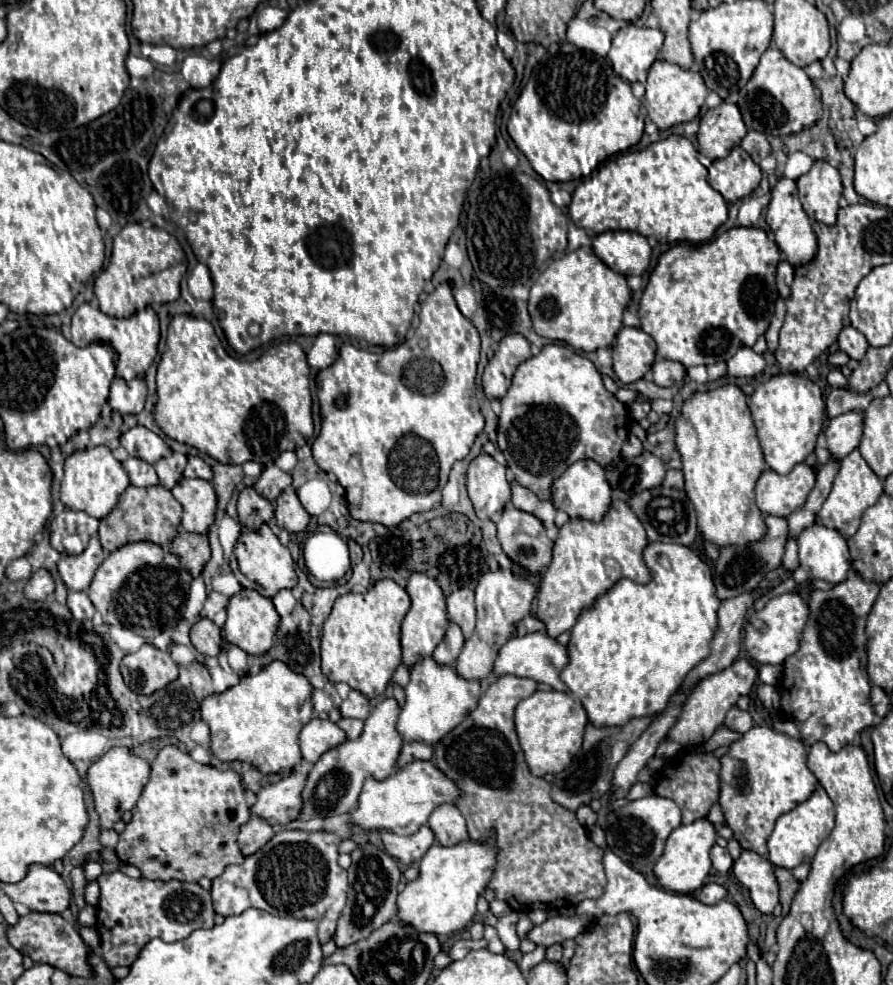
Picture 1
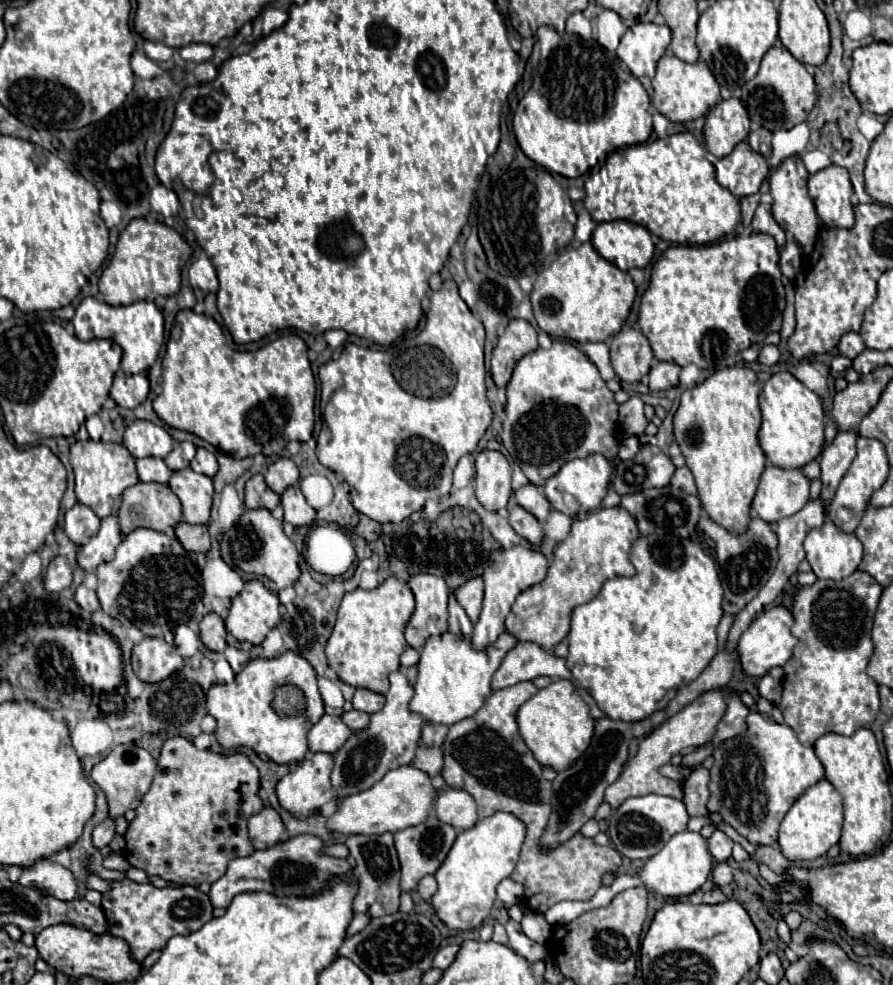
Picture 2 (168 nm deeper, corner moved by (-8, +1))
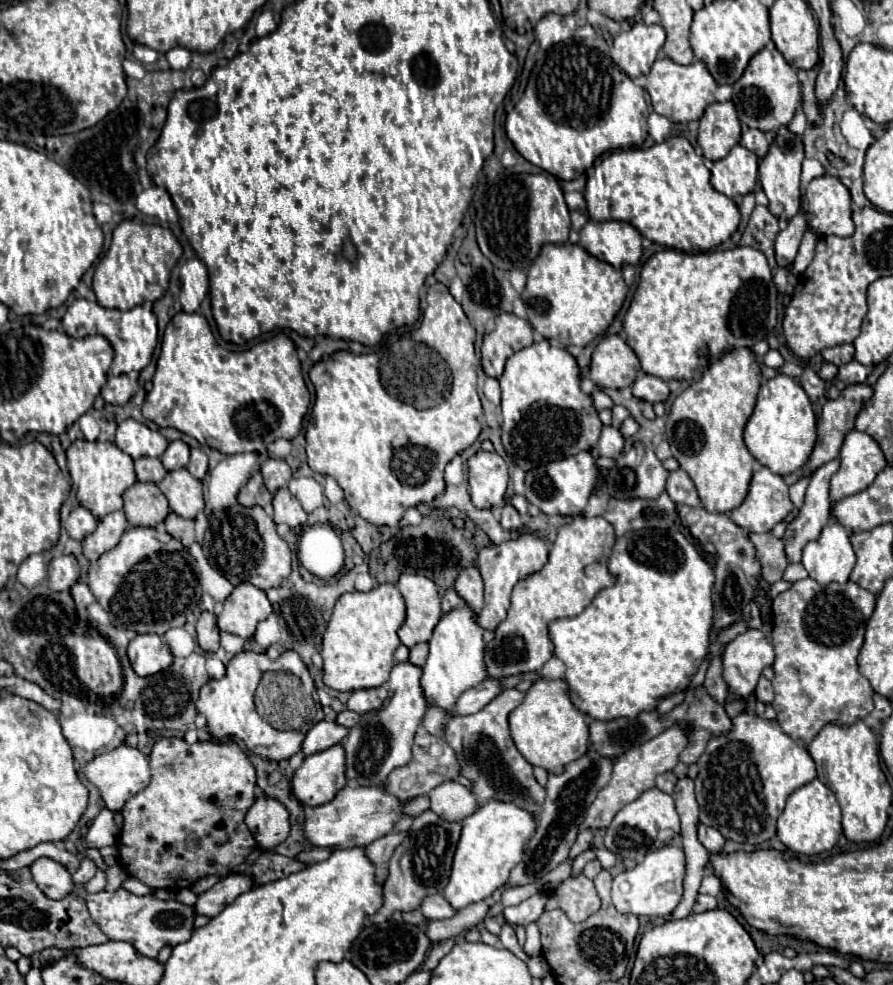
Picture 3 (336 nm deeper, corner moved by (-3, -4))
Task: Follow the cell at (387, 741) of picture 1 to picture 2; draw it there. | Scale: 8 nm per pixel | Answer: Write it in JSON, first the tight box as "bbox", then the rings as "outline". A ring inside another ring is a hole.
{"bbox":[331,672,423,802],"outline":[[[393,672],[389,676],[389,692],[385,694],[385,706],[381,712],[371,714],[371,724],[367,730],[355,732],[335,754],[333,754],[333,770],[331,770],[331,782],[335,790],[335,802],[341,802],[347,796],[359,794],[367,788],[371,788],[387,770],[393,766],[411,764],[415,758],[415,750],[419,746],[421,738],[421,726],[423,718],[419,714],[413,714],[409,710],[409,702],[413,698],[413,688],[409,686],[403,672]]]}

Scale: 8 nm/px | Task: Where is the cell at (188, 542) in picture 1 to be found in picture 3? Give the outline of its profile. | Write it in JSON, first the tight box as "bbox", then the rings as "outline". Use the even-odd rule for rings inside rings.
{"bbox":[166,513,196,547],"outline":[[[168,513],[168,517],[166,517],[166,531],[168,531],[174,539],[182,541],[186,547],[190,547],[190,545],[196,541],[194,521],[192,521],[192,519],[184,519],[184,517],[176,515],[176,513]]]}

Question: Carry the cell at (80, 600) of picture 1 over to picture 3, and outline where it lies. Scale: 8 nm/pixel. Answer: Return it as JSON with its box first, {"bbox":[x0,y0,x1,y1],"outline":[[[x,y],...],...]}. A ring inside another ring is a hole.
{"bbox":[72,581,94,609],"outline":[[[78,581],[72,587],[72,597],[76,601],[76,607],[82,607],[82,609],[88,607],[94,601],[94,595],[92,595],[92,591],[90,591],[90,587],[88,587],[86,581]]]}

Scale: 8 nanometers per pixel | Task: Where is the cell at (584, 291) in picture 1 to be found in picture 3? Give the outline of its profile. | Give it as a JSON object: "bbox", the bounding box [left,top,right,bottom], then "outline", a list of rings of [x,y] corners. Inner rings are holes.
{"bbox":[522,243,626,345],"outline":[[[546,243],[528,269],[528,281],[522,291],[528,321],[544,337],[562,345],[588,345],[602,335],[626,299],[626,283],[620,269],[594,259],[586,249],[574,243]]]}

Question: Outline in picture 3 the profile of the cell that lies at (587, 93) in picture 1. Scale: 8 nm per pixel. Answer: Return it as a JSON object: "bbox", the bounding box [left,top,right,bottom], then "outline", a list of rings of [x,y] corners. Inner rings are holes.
{"bbox":[506,39,648,181],"outline":[[[570,39],[536,55],[536,65],[530,73],[526,91],[508,113],[506,135],[526,161],[542,167],[558,179],[572,181],[592,167],[594,159],[602,153],[642,145],[648,137],[646,119],[648,105],[644,99],[644,89],[634,85],[634,81],[624,71],[620,71],[608,55],[582,39]]]}

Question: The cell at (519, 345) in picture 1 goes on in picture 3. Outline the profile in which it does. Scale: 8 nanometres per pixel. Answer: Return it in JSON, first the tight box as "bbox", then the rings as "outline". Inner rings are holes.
{"bbox":[480,313,534,379],"outline":[[[500,313],[494,321],[496,327],[494,331],[484,335],[480,353],[486,375],[498,379],[504,371],[506,359],[514,351],[520,351],[522,347],[534,343],[534,339],[532,339],[532,325],[526,319],[516,317],[514,313]]]}

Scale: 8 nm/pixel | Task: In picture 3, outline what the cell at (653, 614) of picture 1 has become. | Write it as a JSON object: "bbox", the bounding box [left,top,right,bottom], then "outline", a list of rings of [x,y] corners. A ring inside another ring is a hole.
{"bbox":[548,529,714,719],"outline":[[[642,529],[642,531],[628,531],[622,537],[616,539],[610,559],[608,559],[608,571],[616,577],[616,583],[612,587],[604,587],[598,591],[598,595],[592,599],[590,607],[582,611],[576,617],[556,619],[548,625],[550,639],[554,643],[554,655],[564,661],[566,665],[566,683],[570,701],[574,707],[578,707],[582,713],[590,715],[592,719],[618,719],[618,717],[634,717],[642,711],[652,711],[658,707],[658,703],[678,691],[684,691],[690,685],[690,679],[696,675],[700,663],[704,661],[710,645],[710,629],[712,629],[712,587],[714,587],[714,571],[706,560],[696,551],[696,547],[680,533],[680,531],[656,531],[656,529]]]}

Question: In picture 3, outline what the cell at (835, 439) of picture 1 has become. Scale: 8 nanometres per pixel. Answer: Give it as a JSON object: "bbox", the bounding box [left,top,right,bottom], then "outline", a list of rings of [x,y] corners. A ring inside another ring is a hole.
{"bbox":[782,459,838,563],"outline":[[[838,459],[816,469],[816,473],[810,477],[798,517],[786,527],[782,543],[790,563],[800,563],[804,545],[818,539],[822,527],[830,521],[830,477],[834,471],[838,471]]]}

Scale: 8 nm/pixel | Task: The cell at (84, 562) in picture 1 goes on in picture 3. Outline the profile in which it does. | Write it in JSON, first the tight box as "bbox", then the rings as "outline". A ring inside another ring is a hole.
{"bbox":[84,511,128,563],"outline":[[[114,511],[98,521],[98,527],[92,535],[84,539],[84,555],[90,559],[90,563],[98,561],[98,557],[110,549],[114,549],[122,537],[122,533],[128,529],[128,521],[124,511]]]}

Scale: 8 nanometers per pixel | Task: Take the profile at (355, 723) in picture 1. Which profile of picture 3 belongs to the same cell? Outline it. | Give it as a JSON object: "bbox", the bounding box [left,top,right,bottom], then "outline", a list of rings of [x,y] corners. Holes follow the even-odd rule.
{"bbox":[336,709,360,729],"outline":[[[344,709],[344,711],[338,713],[338,719],[336,719],[336,721],[338,721],[340,725],[344,725],[344,727],[350,729],[350,727],[354,727],[354,725],[358,723],[358,719],[360,719],[358,713],[354,713],[354,711],[350,711],[350,709]]]}

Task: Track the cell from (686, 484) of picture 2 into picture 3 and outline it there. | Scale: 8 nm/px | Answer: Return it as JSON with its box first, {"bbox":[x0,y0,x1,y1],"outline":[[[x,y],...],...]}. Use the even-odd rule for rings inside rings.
{"bbox":[666,469,700,507],"outline":[[[676,469],[670,473],[666,481],[666,493],[670,495],[670,499],[674,499],[676,505],[690,505],[690,507],[700,505],[696,487],[684,469]]]}

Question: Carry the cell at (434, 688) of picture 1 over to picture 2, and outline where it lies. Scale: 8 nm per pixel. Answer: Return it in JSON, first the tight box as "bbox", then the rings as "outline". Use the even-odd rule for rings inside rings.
{"bbox":[411,632,517,726],"outline":[[[445,632],[439,638],[429,638],[421,648],[421,658],[417,664],[417,682],[415,696],[411,700],[411,712],[423,716],[431,724],[453,726],[463,718],[471,718],[483,702],[489,698],[491,678],[499,668],[503,656],[517,644],[517,638],[509,632],[499,636],[499,640],[487,650],[475,650],[471,642],[459,640],[453,634]]]}

